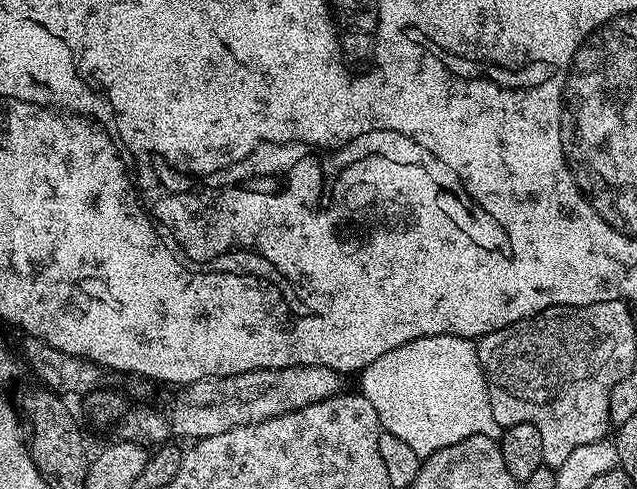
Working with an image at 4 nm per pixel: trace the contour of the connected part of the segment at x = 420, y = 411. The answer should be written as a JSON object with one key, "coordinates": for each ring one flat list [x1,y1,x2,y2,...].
{"coordinates":[[427,336,418,338,414,342,406,342,406,346,398,346,398,350,390,350,390,354,382,354,378,362,366,366,363,372,359,373,359,391,374,406,374,414,378,414,378,422,383,431,394,434,394,438,402,438,402,442,417,450,435,450,454,446,454,442,462,442,471,436,495,437,498,432,498,425,494,422,494,410,490,410,490,398,488,397,488,383,484,377,484,371,480,365,480,359,476,353,476,344,473,341,465,340,462,336]]}

